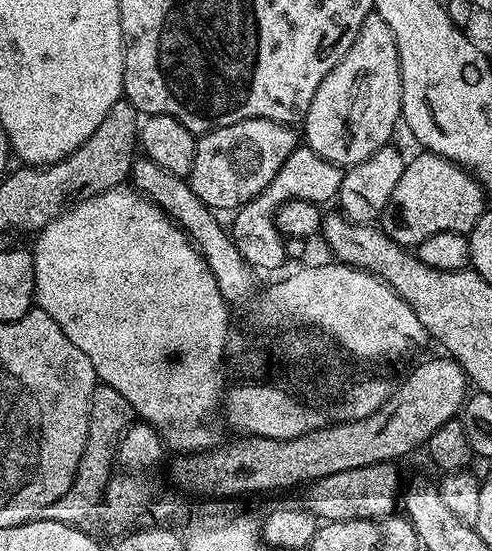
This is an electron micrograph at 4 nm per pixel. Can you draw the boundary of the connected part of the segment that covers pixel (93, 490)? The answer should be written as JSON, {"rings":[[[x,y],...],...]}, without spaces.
{"rings":[[[98,384],[90,398],[90,427],[89,437],[86,438],[85,450],[81,461],[78,462],[77,473],[69,493],[59,497],[57,501],[42,506],[35,514],[39,520],[61,521],[72,525],[81,525],[85,519],[102,504],[103,495],[107,490],[108,481],[111,479],[118,458],[120,441],[124,433],[136,422],[135,410],[117,389],[111,386]]]}

